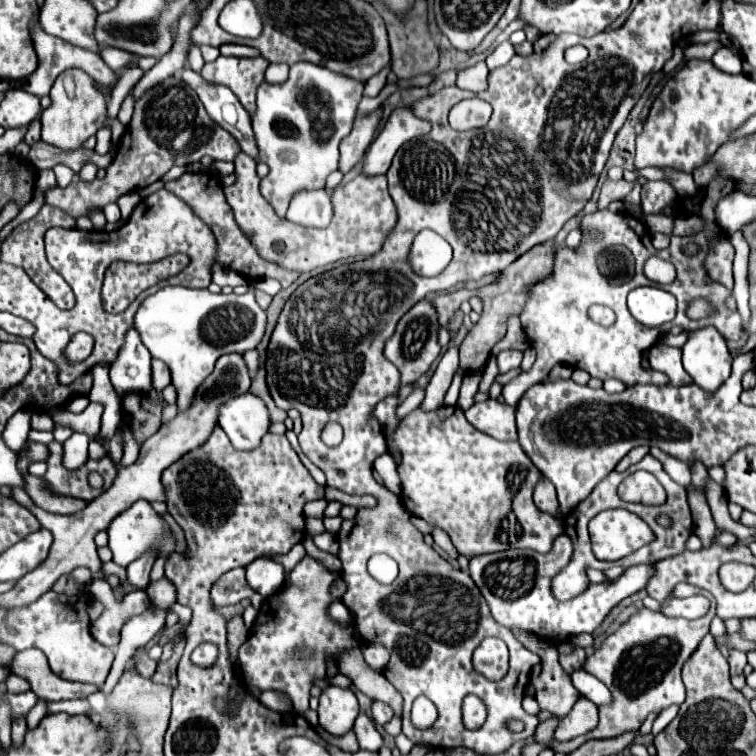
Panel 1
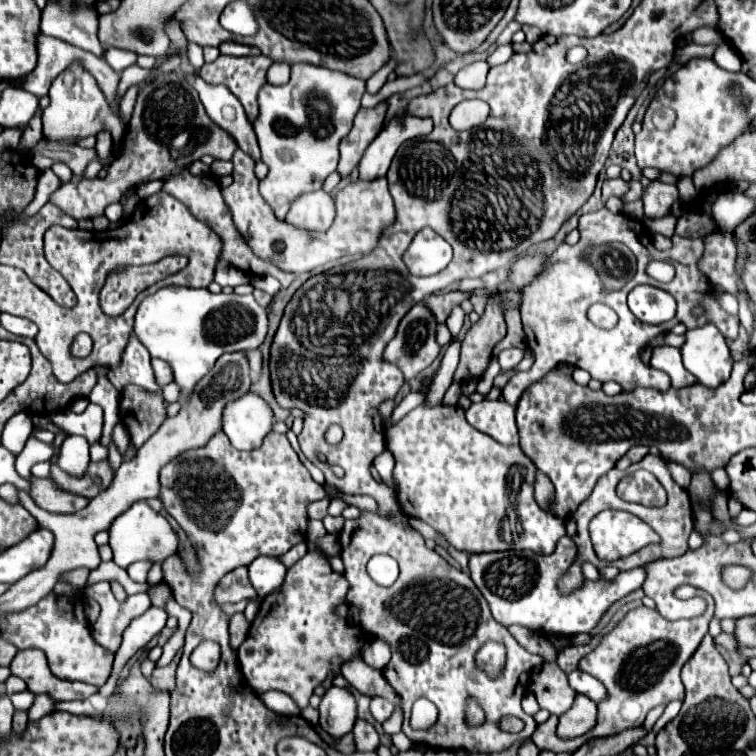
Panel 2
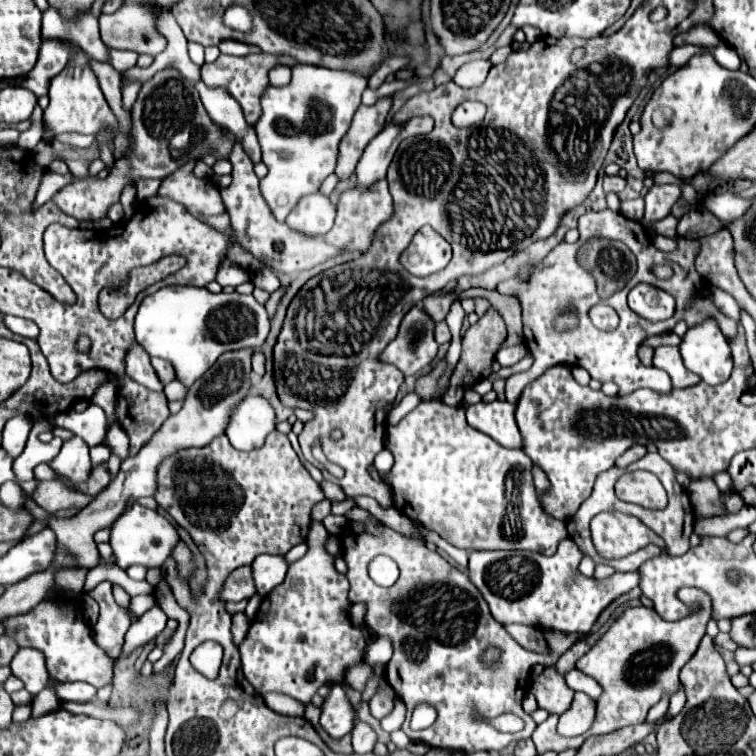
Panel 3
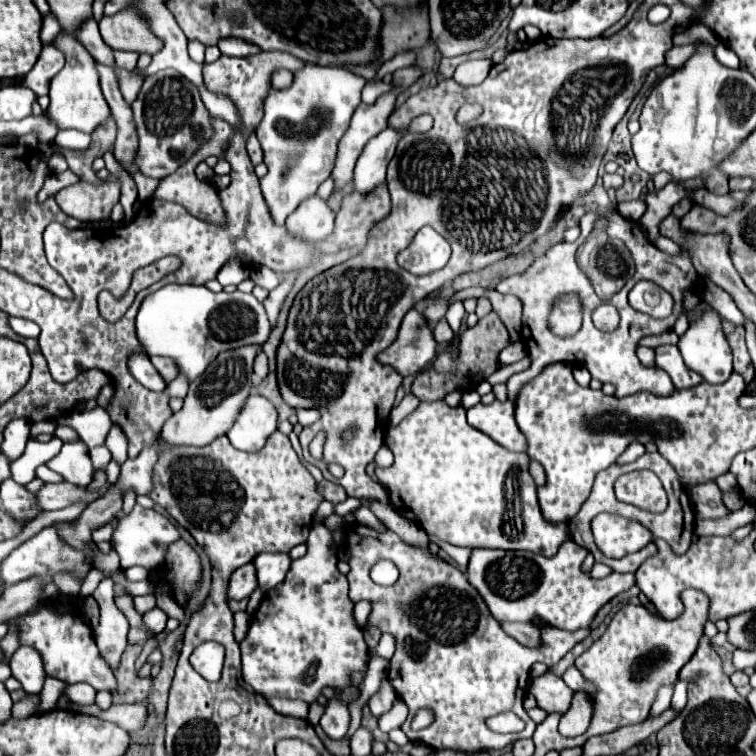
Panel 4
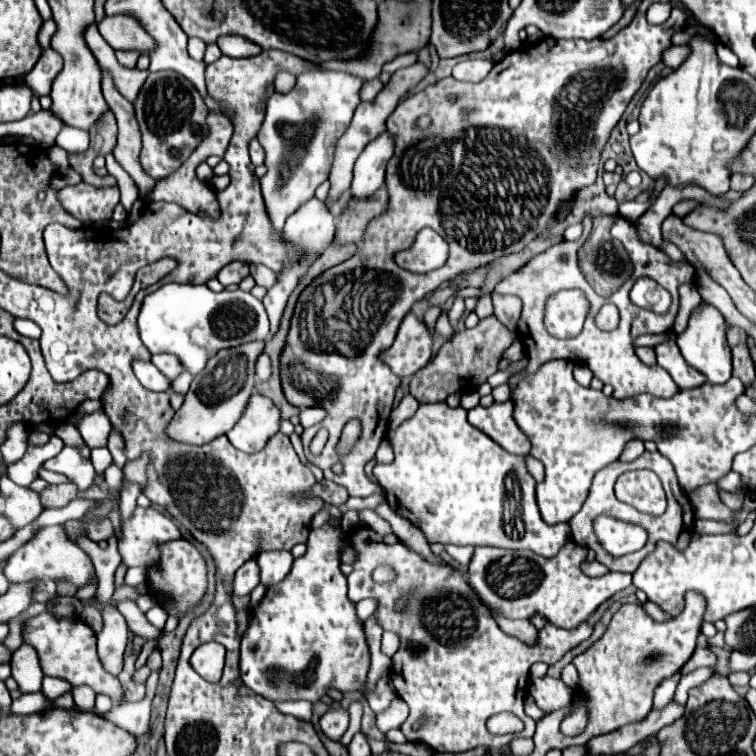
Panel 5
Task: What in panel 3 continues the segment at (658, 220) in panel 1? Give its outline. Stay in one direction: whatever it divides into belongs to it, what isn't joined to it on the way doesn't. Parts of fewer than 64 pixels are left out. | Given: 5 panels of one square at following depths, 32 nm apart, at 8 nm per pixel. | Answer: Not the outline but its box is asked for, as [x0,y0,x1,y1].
[656,214,680,240]

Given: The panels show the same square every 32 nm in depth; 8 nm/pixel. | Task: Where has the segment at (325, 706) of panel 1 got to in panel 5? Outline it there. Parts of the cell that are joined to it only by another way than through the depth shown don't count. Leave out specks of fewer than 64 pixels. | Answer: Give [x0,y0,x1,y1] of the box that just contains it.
[318,706,348,740]

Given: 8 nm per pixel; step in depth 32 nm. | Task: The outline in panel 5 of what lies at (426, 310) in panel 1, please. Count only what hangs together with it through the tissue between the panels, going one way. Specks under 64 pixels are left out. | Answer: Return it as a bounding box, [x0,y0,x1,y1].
[382,312,432,376]

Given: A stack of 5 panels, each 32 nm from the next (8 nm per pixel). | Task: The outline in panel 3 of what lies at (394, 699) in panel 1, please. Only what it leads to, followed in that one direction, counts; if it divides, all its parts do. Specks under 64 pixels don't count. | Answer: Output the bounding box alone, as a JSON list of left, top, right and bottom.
[346,664,372,692]

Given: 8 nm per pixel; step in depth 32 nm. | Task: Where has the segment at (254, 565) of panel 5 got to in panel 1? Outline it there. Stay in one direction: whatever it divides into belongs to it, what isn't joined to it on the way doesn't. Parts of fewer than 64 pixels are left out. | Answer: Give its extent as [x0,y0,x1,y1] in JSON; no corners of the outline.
[212,568,254,608]

